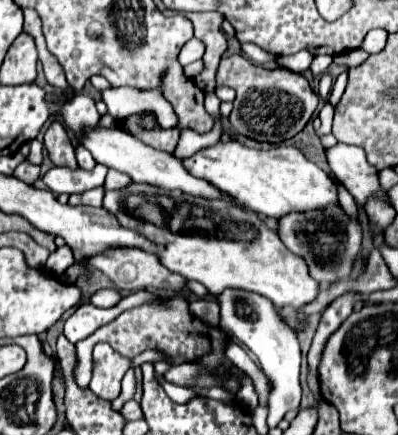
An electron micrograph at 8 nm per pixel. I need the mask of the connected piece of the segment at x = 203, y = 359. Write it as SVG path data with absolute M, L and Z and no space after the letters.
M185 294L167 298L161 304L141 304L131 310L125 310L113 322L105 324L103 328L93 332L85 340L77 342L75 378L81 388L87 388L91 380L92 351L97 342L107 342L121 356L125 356L129 360L145 350L163 350L163 352L167 352L167 362L173 366L183 364L183 362L199 362L199 366L231 366L231 368L235 368L235 364L225 356L225 350L231 342L227 338L227 334L223 334L215 326L195 318L189 310L189 300L185 298Z

